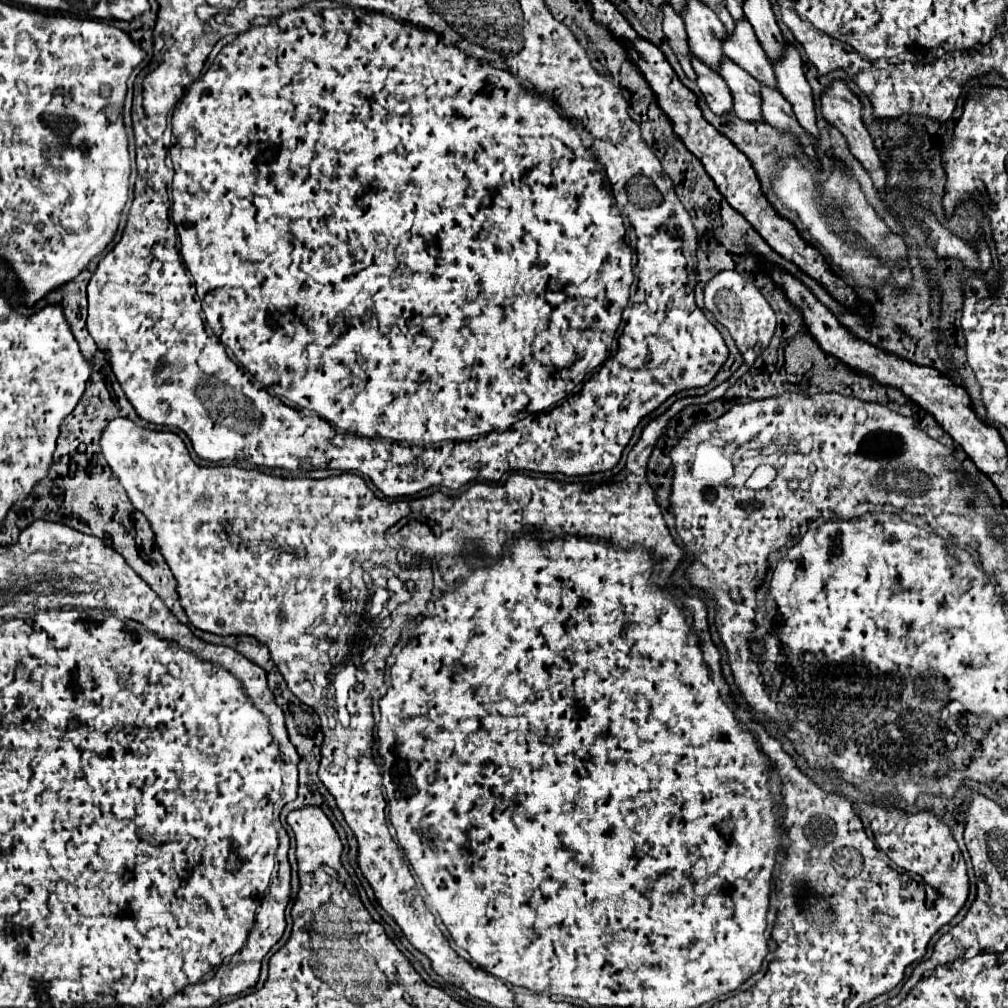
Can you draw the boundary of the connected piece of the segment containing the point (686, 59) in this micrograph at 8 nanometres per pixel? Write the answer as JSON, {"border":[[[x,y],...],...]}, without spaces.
{"border":[[[664,5],[662,7],[662,13],[664,13],[664,33],[666,33],[666,39],[670,43],[670,47],[674,49],[674,53],[678,55],[684,71],[694,77],[692,69],[690,69],[690,47],[688,47],[688,37],[686,37],[686,29],[684,29],[684,21],[680,15],[674,13],[674,9],[670,9],[670,5]]]}

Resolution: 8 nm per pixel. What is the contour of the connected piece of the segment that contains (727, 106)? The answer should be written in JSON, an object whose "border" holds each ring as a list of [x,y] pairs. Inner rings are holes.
{"border":[[[692,57],[692,67],[698,73],[696,83],[706,97],[710,111],[716,115],[732,113],[732,93],[730,93],[726,81],[716,71],[712,71],[708,65],[698,61],[696,57]]]}

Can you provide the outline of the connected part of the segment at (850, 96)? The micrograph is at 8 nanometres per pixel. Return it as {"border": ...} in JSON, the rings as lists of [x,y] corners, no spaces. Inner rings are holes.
{"border":[[[834,81],[834,83],[826,89],[826,93],[822,95],[822,99],[820,99],[820,111],[822,111],[824,119],[826,119],[830,125],[834,125],[834,127],[846,137],[846,143],[848,143],[848,147],[850,147],[850,153],[852,153],[852,155],[862,163],[862,167],[870,173],[872,183],[874,183],[874,189],[876,189],[878,193],[884,193],[884,191],[886,191],[886,169],[884,169],[884,163],[882,163],[882,159],[878,157],[878,153],[876,153],[876,149],[874,149],[874,145],[872,145],[872,139],[870,139],[870,135],[868,135],[862,119],[860,119],[860,109],[862,109],[862,103],[860,103],[858,97],[846,87],[844,81]]]}

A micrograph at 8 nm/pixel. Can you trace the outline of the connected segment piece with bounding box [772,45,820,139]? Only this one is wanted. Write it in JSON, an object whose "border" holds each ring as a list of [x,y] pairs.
{"border":[[[788,45],[786,47],[786,57],[782,61],[772,61],[776,79],[778,79],[778,89],[780,93],[792,103],[794,115],[798,123],[814,137],[820,137],[818,125],[816,125],[816,111],[814,111],[814,97],[812,89],[804,77],[802,69],[802,59],[796,51],[796,47]]]}

